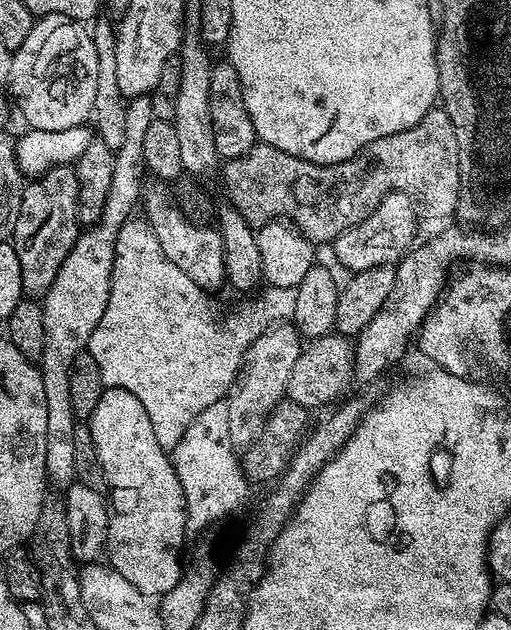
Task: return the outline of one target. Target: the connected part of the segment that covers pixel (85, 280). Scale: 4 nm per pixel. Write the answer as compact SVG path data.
M140 97L128 103L126 140L113 155L115 172L111 176L111 192L107 192L107 200L96 222L78 233L71 252L67 252L67 260L63 260L59 268L59 276L55 276L55 284L51 284L51 288L45 293L41 302L45 347L39 359L39 369L43 380L43 396L47 400L45 476L50 483L58 482L61 488L69 486L75 478L73 433L78 423L74 419L71 408L69 373L75 356L88 347L91 332L103 316L103 308L107 306L113 275L115 240L119 236L119 228L124 222L128 222L134 213L133 205L141 194L143 132L147 132L147 124L151 124L155 117L152 104L145 101L149 100Z

